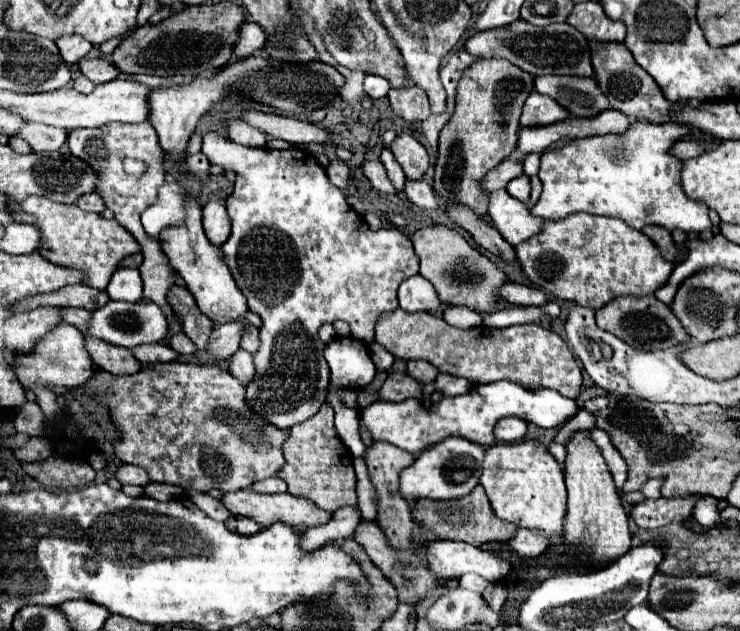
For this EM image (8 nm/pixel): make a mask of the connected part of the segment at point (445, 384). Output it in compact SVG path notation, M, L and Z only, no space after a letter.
M440 373L434 383L436 383L436 389L442 391L444 395L448 395L448 397L464 395L464 393L470 391L470 381L466 381L466 379L462 379L462 377L446 375L446 373Z

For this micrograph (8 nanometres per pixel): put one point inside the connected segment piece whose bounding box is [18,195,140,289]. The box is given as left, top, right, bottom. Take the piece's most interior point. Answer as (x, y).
(74, 238)

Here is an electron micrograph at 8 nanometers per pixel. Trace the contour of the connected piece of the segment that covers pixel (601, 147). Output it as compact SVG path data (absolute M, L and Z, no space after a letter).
M632 121L626 133L606 133L570 141L558 149L542 153L540 181L544 191L538 203L530 209L532 215L560 221L572 213L592 213L618 217L634 229L644 225L660 225L668 231L680 229L686 233L710 231L708 209L700 201L690 201L682 193L680 171L682 161L670 153L674 141L686 137L682 125L646 125Z

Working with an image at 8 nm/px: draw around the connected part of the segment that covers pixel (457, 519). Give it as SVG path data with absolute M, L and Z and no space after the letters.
M476 485L468 497L458 497L450 501L430 501L430 499L416 499L412 517L418 525L426 525L438 539L454 539L454 541L466 541L470 545L484 545L484 543L504 543L508 541L518 527L494 517L494 511L490 509L490 501L482 489L482 485Z

